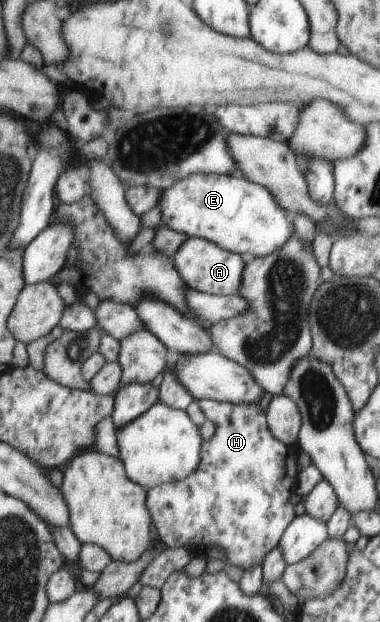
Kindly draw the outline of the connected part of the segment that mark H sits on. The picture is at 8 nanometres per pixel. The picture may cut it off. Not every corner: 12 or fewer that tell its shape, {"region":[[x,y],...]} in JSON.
{"region":[[199,399],[193,476],[149,489],[158,538],[261,565],[296,517],[259,404]]}

